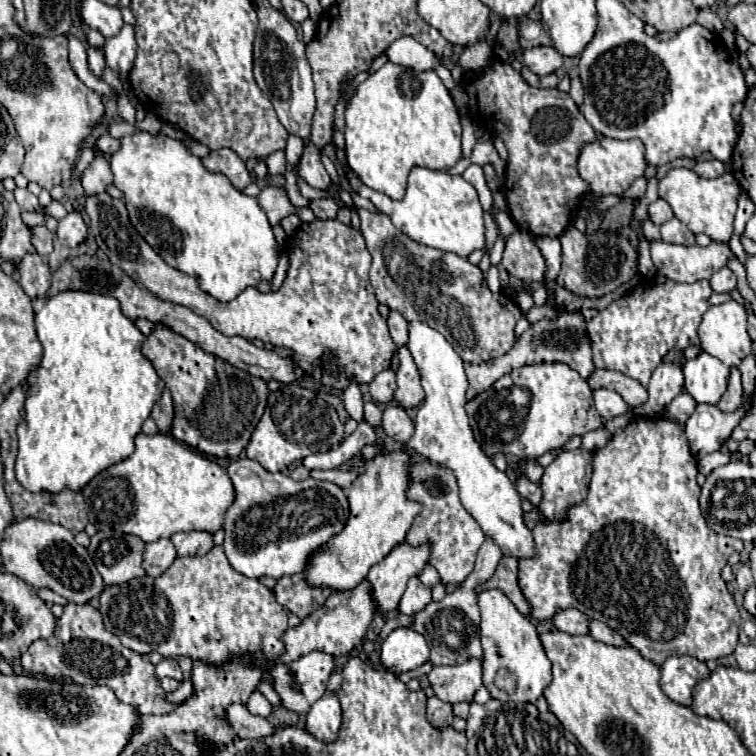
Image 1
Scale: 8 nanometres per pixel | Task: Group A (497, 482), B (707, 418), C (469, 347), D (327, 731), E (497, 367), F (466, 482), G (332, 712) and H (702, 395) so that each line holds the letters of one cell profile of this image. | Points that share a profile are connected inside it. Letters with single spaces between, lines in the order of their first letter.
A F
B
C
D G
E
H

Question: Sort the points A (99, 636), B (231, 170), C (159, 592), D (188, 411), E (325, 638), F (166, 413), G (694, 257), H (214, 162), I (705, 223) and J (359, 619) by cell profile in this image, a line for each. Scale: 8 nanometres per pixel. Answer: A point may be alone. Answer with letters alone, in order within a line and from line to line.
A
B H
C
D
E J
F
G
I

